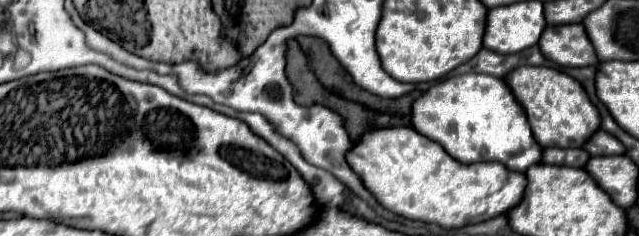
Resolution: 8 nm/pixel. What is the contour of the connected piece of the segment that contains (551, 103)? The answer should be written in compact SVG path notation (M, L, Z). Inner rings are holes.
M519 66L505 78L505 82L511 86L519 104L527 108L533 136L543 148L583 148L593 132L601 130L601 114L597 106L589 100L585 88L569 74L547 66Z

